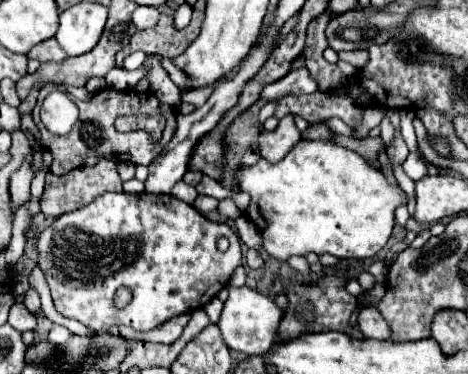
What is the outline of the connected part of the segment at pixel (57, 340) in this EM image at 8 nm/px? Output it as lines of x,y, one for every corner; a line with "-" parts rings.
54,324
52,326
52,330
50,330
50,334
48,334
48,342
52,342
52,344
64,344
68,338
70,338
72,334
64,328
64,326
58,326
58,324

